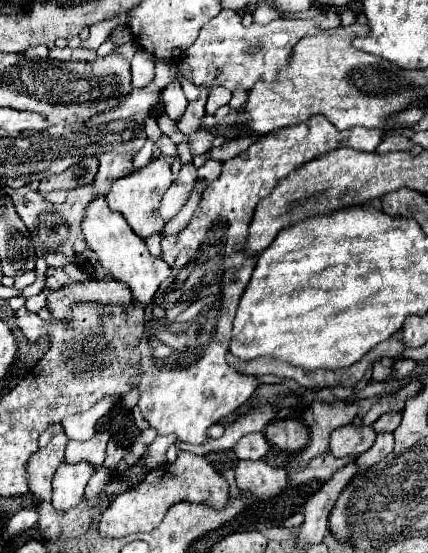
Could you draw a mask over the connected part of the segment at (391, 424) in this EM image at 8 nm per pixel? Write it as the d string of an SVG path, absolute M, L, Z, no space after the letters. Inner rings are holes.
M384 414L382 418L378 418L378 422L374 422L374 432L376 434L382 434L382 432L394 432L398 426L400 426L400 420L402 420L402 414Z

